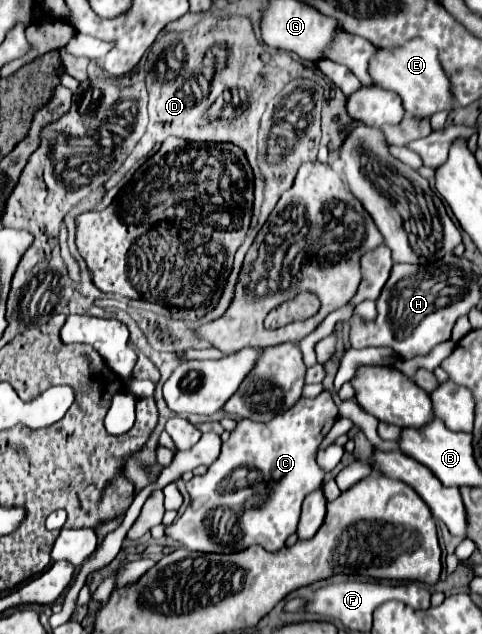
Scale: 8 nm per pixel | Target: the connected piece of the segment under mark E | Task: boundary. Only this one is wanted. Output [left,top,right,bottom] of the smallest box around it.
[370,39,458,119]

